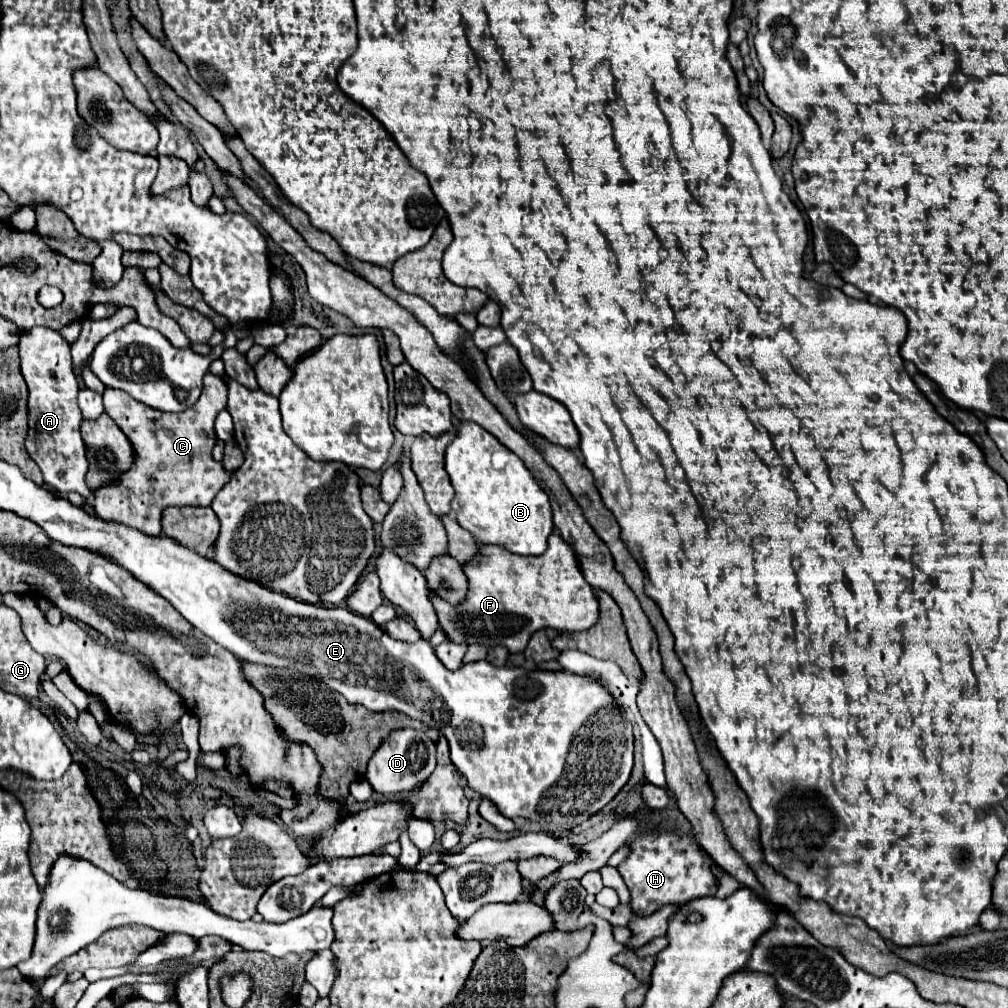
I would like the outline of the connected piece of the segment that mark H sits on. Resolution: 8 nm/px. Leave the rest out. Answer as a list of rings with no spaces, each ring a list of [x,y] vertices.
[[[675,826],[647,828],[629,844],[629,850],[629,856],[617,866],[617,870],[631,892],[629,906],[635,916],[649,916],[667,904],[685,906],[697,898],[715,896],[717,884],[715,874],[711,872],[711,862],[695,842],[691,830]]]

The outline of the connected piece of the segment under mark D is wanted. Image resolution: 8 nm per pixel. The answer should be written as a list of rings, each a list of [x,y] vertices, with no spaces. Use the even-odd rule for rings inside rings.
[[[405,728],[393,730],[393,734],[389,734],[389,738],[385,738],[385,742],[377,748],[373,758],[369,760],[365,780],[373,784],[375,792],[397,794],[415,790],[431,776],[433,770],[435,770],[435,742],[419,730]]]

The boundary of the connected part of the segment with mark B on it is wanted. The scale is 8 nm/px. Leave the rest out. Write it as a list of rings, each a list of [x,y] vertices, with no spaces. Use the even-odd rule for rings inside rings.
[[[473,422],[457,424],[455,440],[445,450],[445,470],[455,488],[451,508],[461,528],[471,532],[479,544],[497,544],[513,554],[539,556],[545,552],[547,538],[553,532],[549,498],[515,454],[509,452],[503,470],[493,468],[491,456],[495,450],[509,452],[485,428]]]

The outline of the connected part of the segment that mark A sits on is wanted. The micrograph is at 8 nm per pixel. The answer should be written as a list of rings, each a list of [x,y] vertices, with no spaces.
[[[35,326],[21,336],[19,342],[21,374],[29,388],[29,432],[27,432],[27,452],[37,462],[43,472],[45,484],[53,486],[59,494],[79,492],[89,498],[91,490],[85,484],[85,474],[89,468],[85,456],[85,442],[79,434],[79,424],[83,420],[77,406],[77,378],[71,368],[69,344],[55,330]]]

